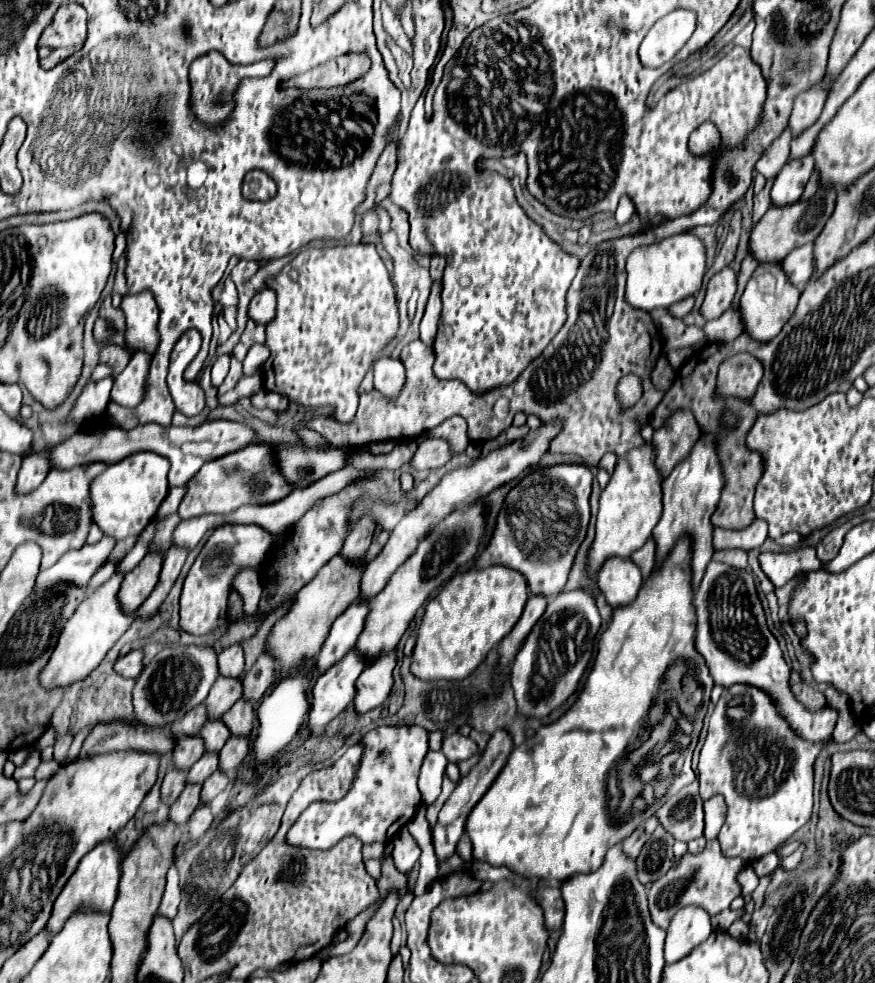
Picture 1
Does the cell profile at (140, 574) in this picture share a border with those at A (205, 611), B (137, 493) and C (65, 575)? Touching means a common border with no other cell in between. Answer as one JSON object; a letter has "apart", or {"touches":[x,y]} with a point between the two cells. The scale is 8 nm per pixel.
{"A":"apart","B":"apart","C":"apart"}

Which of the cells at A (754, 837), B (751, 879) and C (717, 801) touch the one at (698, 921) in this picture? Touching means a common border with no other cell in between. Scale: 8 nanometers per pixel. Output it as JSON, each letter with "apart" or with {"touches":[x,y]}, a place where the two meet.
{"A":"apart","B":"apart","C":"apart"}

